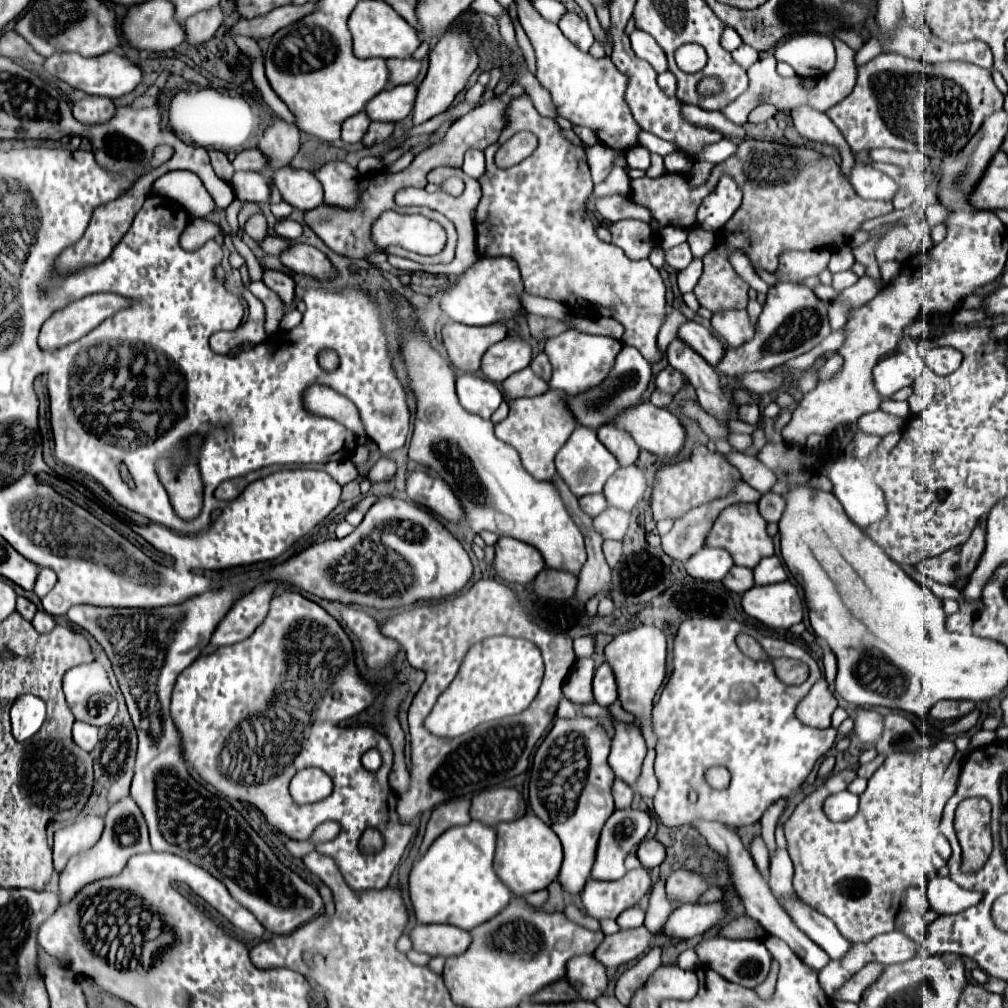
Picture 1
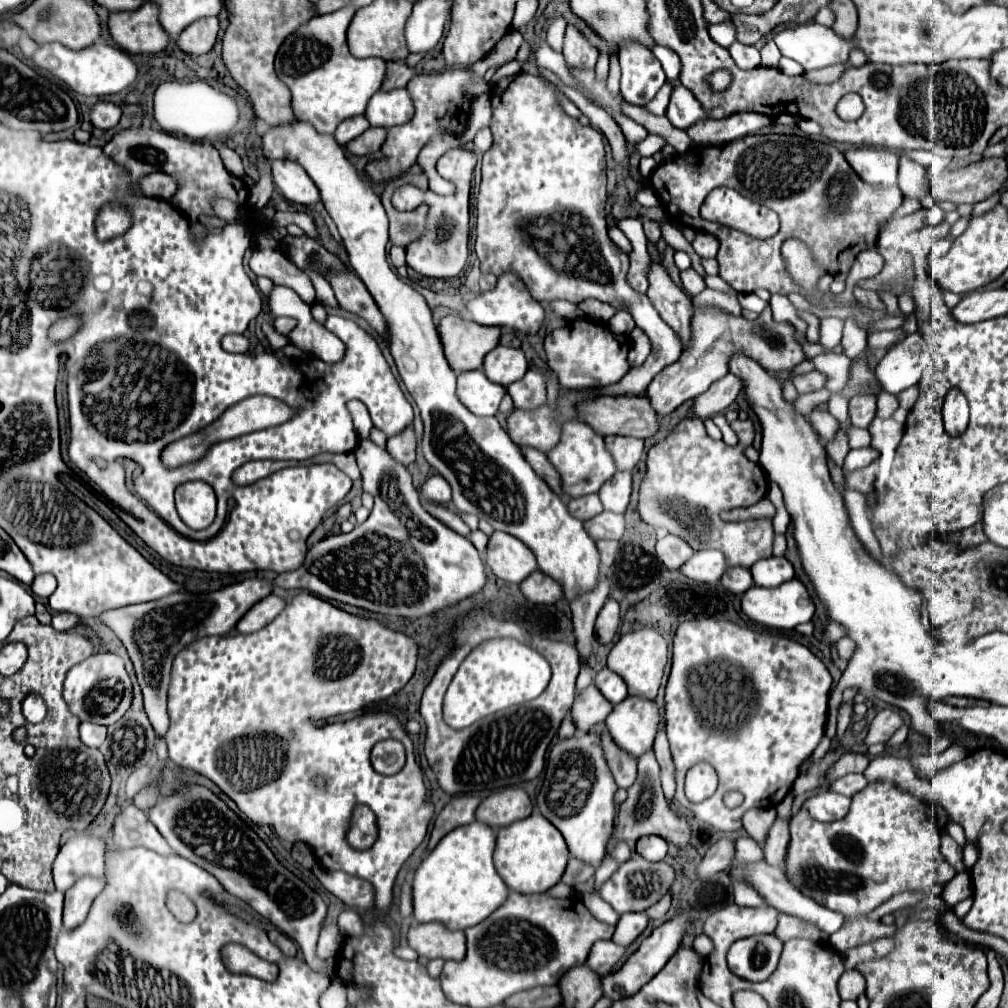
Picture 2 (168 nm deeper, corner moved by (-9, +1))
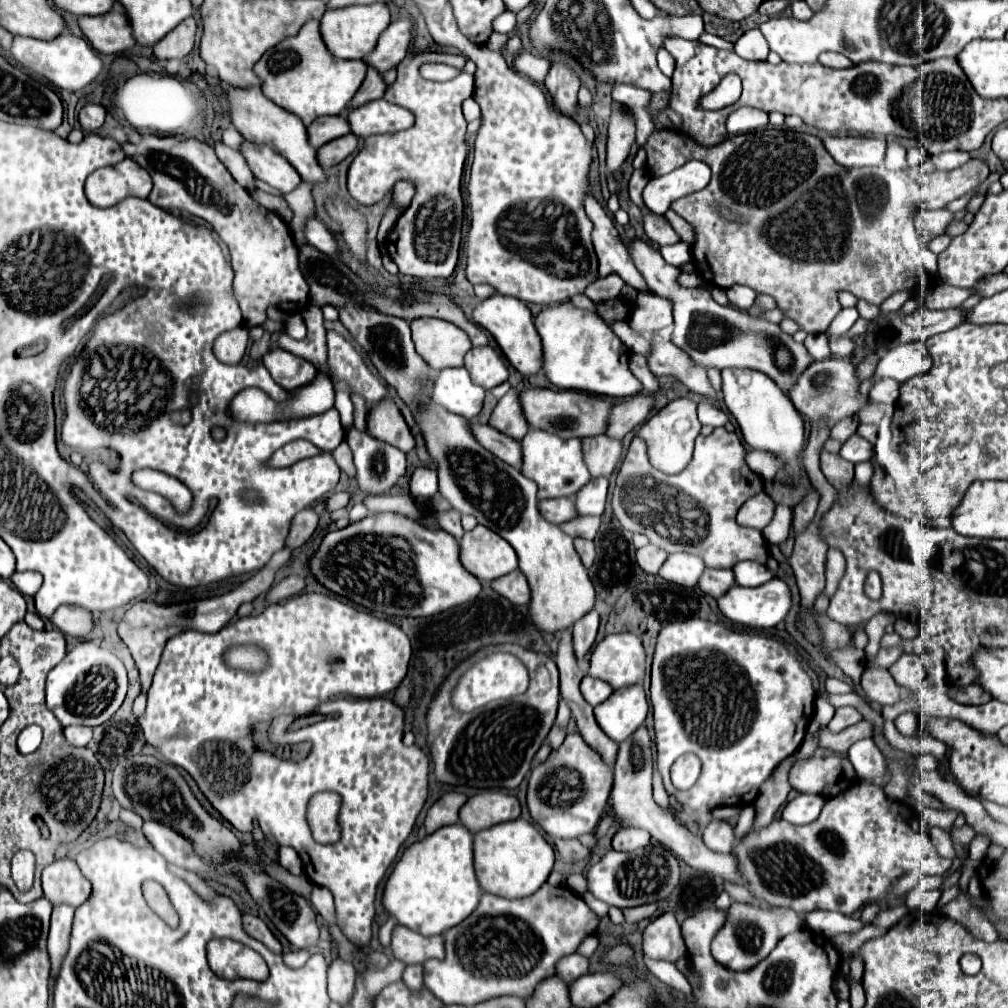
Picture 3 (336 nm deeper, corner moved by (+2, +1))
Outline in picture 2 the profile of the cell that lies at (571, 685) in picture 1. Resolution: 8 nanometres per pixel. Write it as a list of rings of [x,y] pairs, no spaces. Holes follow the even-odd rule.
[[[590,684],[586,690],[582,690],[572,706],[572,722],[576,724],[578,734],[588,732],[594,724],[604,722],[606,716],[612,712],[612,704],[598,692],[594,684]]]

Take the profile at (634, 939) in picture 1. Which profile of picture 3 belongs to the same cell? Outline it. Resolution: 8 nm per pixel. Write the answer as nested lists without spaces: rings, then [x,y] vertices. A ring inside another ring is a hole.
[[[571,954],[565,956],[563,960],[559,960],[557,964],[557,974],[559,978],[563,978],[567,984],[573,984],[577,978],[585,976],[589,972],[589,958],[581,956],[581,954]]]

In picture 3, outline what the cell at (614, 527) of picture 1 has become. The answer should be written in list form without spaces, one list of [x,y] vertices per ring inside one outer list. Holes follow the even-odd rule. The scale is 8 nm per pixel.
[[[577,516],[569,522],[563,522],[559,528],[563,532],[567,532],[569,536],[577,538],[587,538],[587,540],[593,540],[595,538],[595,532],[599,532],[599,524],[601,524],[601,518],[599,516]]]

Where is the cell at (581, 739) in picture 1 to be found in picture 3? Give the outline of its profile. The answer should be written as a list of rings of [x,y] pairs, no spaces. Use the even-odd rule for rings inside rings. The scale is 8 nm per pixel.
[[[567,734],[559,750],[551,752],[549,758],[531,772],[527,790],[531,818],[553,838],[577,840],[583,834],[593,834],[607,806],[611,784],[611,768],[599,754],[585,744],[581,734]]]

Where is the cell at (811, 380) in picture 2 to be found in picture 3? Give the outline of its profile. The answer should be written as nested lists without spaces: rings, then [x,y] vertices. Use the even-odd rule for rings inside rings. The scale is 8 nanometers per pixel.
[[[825,358],[821,362],[813,362],[797,380],[797,384],[793,388],[789,388],[789,398],[793,402],[793,406],[797,408],[797,412],[807,418],[809,422],[825,418],[829,426],[833,426],[837,420],[857,414],[861,410],[861,406],[865,404],[859,398],[857,392],[859,384],[855,378],[855,366],[851,360],[843,358],[843,360],[833,360],[833,358]]]

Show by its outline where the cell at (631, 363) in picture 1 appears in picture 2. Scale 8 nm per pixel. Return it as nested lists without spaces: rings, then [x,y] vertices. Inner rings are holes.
[[[634,328],[634,330],[630,332],[630,338],[632,338],[634,346],[632,346],[630,354],[628,354],[628,362],[630,362],[632,366],[640,366],[640,364],[646,360],[646,356],[650,354],[650,340],[648,340],[648,336],[644,334],[642,328]]]

